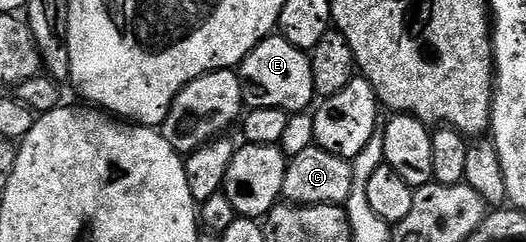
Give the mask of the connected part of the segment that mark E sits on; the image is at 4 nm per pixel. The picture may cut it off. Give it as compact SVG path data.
M272 34L253 46L237 71L243 87L243 102L248 109L269 107L294 114L306 112L316 103L310 55L293 46L293 42L285 42L281 35Z

